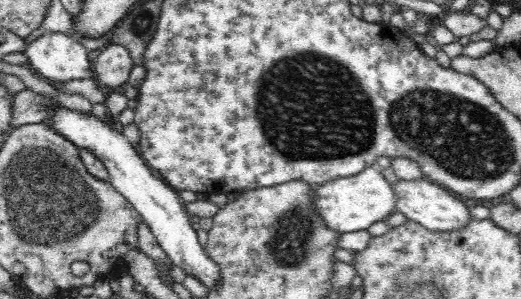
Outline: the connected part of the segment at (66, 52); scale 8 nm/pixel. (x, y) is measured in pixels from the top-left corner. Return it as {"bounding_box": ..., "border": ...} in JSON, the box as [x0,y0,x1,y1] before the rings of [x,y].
{"bounding_box":[25,32,94,83],"border":[[[57,32],[52,33],[50,36],[39,36],[39,38],[26,46],[25,53],[29,59],[28,62],[47,80],[68,83],[70,80],[78,82],[79,80],[85,80],[85,78],[94,77],[92,62],[87,57],[89,51],[76,41],[75,37],[67,33]]]}

